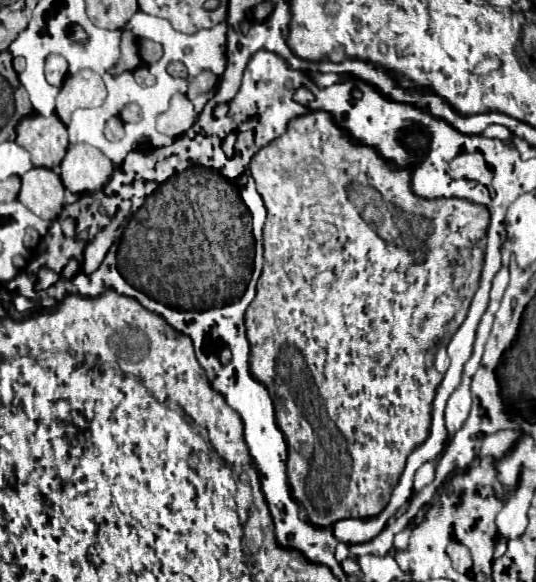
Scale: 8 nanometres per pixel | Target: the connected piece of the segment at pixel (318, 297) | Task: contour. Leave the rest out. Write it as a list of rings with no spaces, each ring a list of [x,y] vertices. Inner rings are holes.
[[[309,111],[301,117],[295,117],[289,123],[287,133],[283,133],[279,139],[271,141],[267,147],[259,149],[259,153],[249,163],[249,171],[257,183],[257,191],[261,193],[265,207],[267,207],[267,221],[263,227],[265,265],[263,265],[263,273],[257,283],[257,297],[245,313],[247,339],[253,349],[251,351],[251,373],[257,381],[265,383],[273,393],[273,401],[277,407],[277,423],[283,429],[285,439],[289,443],[289,463],[293,463],[293,447],[301,447],[301,463],[353,463],[353,475],[349,475],[349,487],[345,487],[345,499],[341,499],[341,503],[337,503],[337,507],[321,507],[321,503],[313,503],[313,499],[305,499],[305,507],[303,507],[305,515],[309,515],[309,519],[313,523],[317,523],[319,527],[329,527],[337,519],[347,519],[347,517],[373,517],[385,509],[385,503],[389,503],[391,491],[399,483],[399,475],[405,469],[405,461],[407,461],[409,453],[417,445],[421,445],[429,435],[433,399],[435,399],[435,391],[443,379],[433,365],[435,353],[441,347],[441,339],[443,339],[443,347],[445,347],[449,343],[449,337],[455,331],[455,327],[463,323],[463,317],[469,311],[471,297],[475,295],[475,291],[479,287],[479,275],[483,269],[483,255],[485,255],[485,243],[487,243],[485,235],[487,235],[487,227],[489,227],[489,211],[487,211],[487,207],[465,201],[465,199],[453,199],[453,203],[439,203],[439,201],[417,197],[411,191],[411,167],[395,167],[391,161],[383,159],[375,147],[359,145],[357,141],[353,141],[349,137],[349,133],[343,127],[339,127],[335,123],[333,115],[327,111]],[[455,261],[465,263],[465,267],[469,269],[469,273],[465,275],[463,287],[453,285],[451,265]]]

